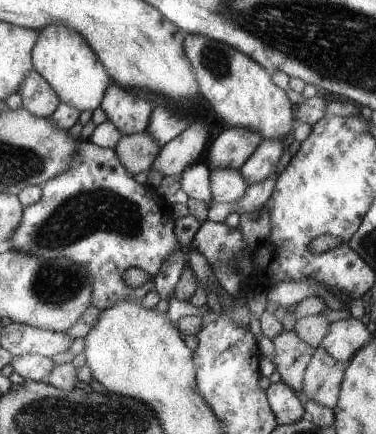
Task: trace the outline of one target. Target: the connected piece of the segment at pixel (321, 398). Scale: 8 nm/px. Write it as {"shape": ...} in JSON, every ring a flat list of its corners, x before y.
{"shape":[[318,347,304,372,302,390,309,401,334,409,338,404,345,364]]}

